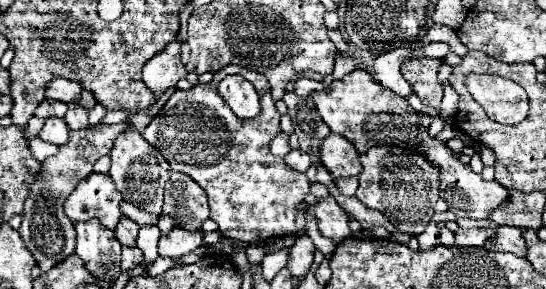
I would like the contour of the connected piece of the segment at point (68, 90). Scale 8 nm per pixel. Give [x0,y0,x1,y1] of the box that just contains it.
[45,78,81,102]

